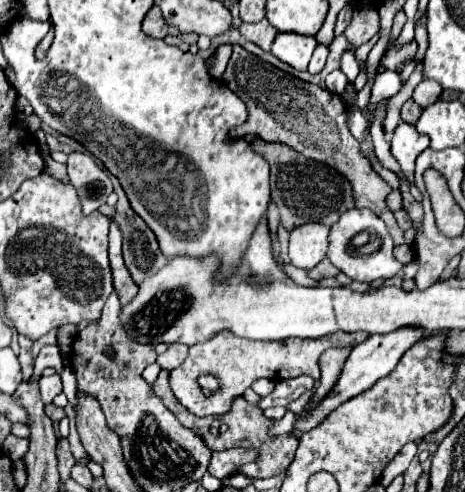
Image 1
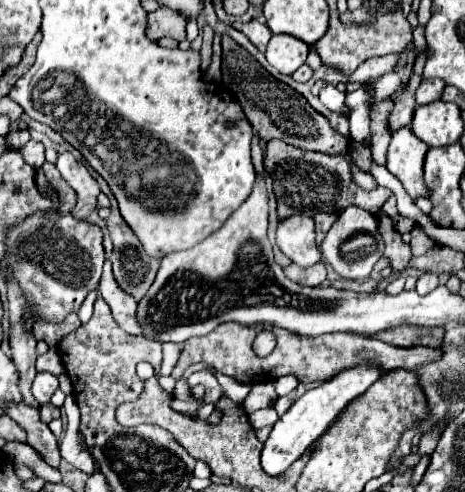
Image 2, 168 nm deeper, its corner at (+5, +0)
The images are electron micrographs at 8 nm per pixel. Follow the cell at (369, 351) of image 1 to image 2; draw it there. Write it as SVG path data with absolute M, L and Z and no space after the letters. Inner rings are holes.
M357 366L353 370L343 370L325 384L307 390L273 426L263 452L261 452L261 468L269 476L281 476L297 458L301 458L315 440L333 424L333 420L341 414L341 410L357 396L361 396L375 380L381 378L381 370L377 366Z

